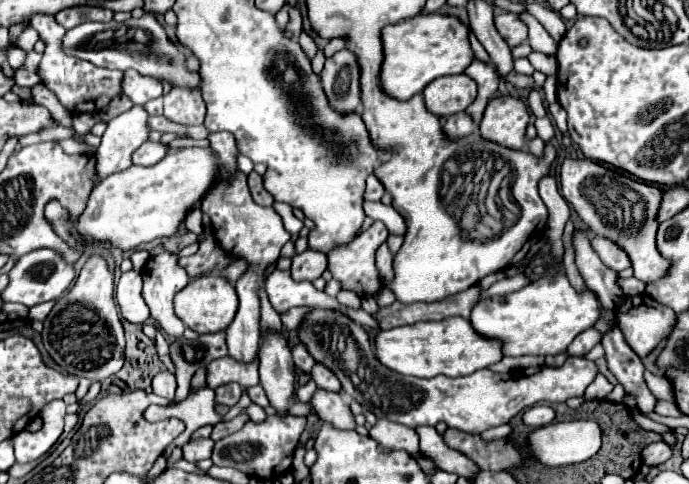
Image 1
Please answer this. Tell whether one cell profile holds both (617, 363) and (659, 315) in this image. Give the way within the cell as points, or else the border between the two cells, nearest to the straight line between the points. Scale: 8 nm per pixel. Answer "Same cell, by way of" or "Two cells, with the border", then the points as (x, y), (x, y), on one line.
Two cells, with the border (615, 325), (618, 325), (618, 328), (622, 331), (630, 348), (633, 348), (634, 352), (642, 359)

